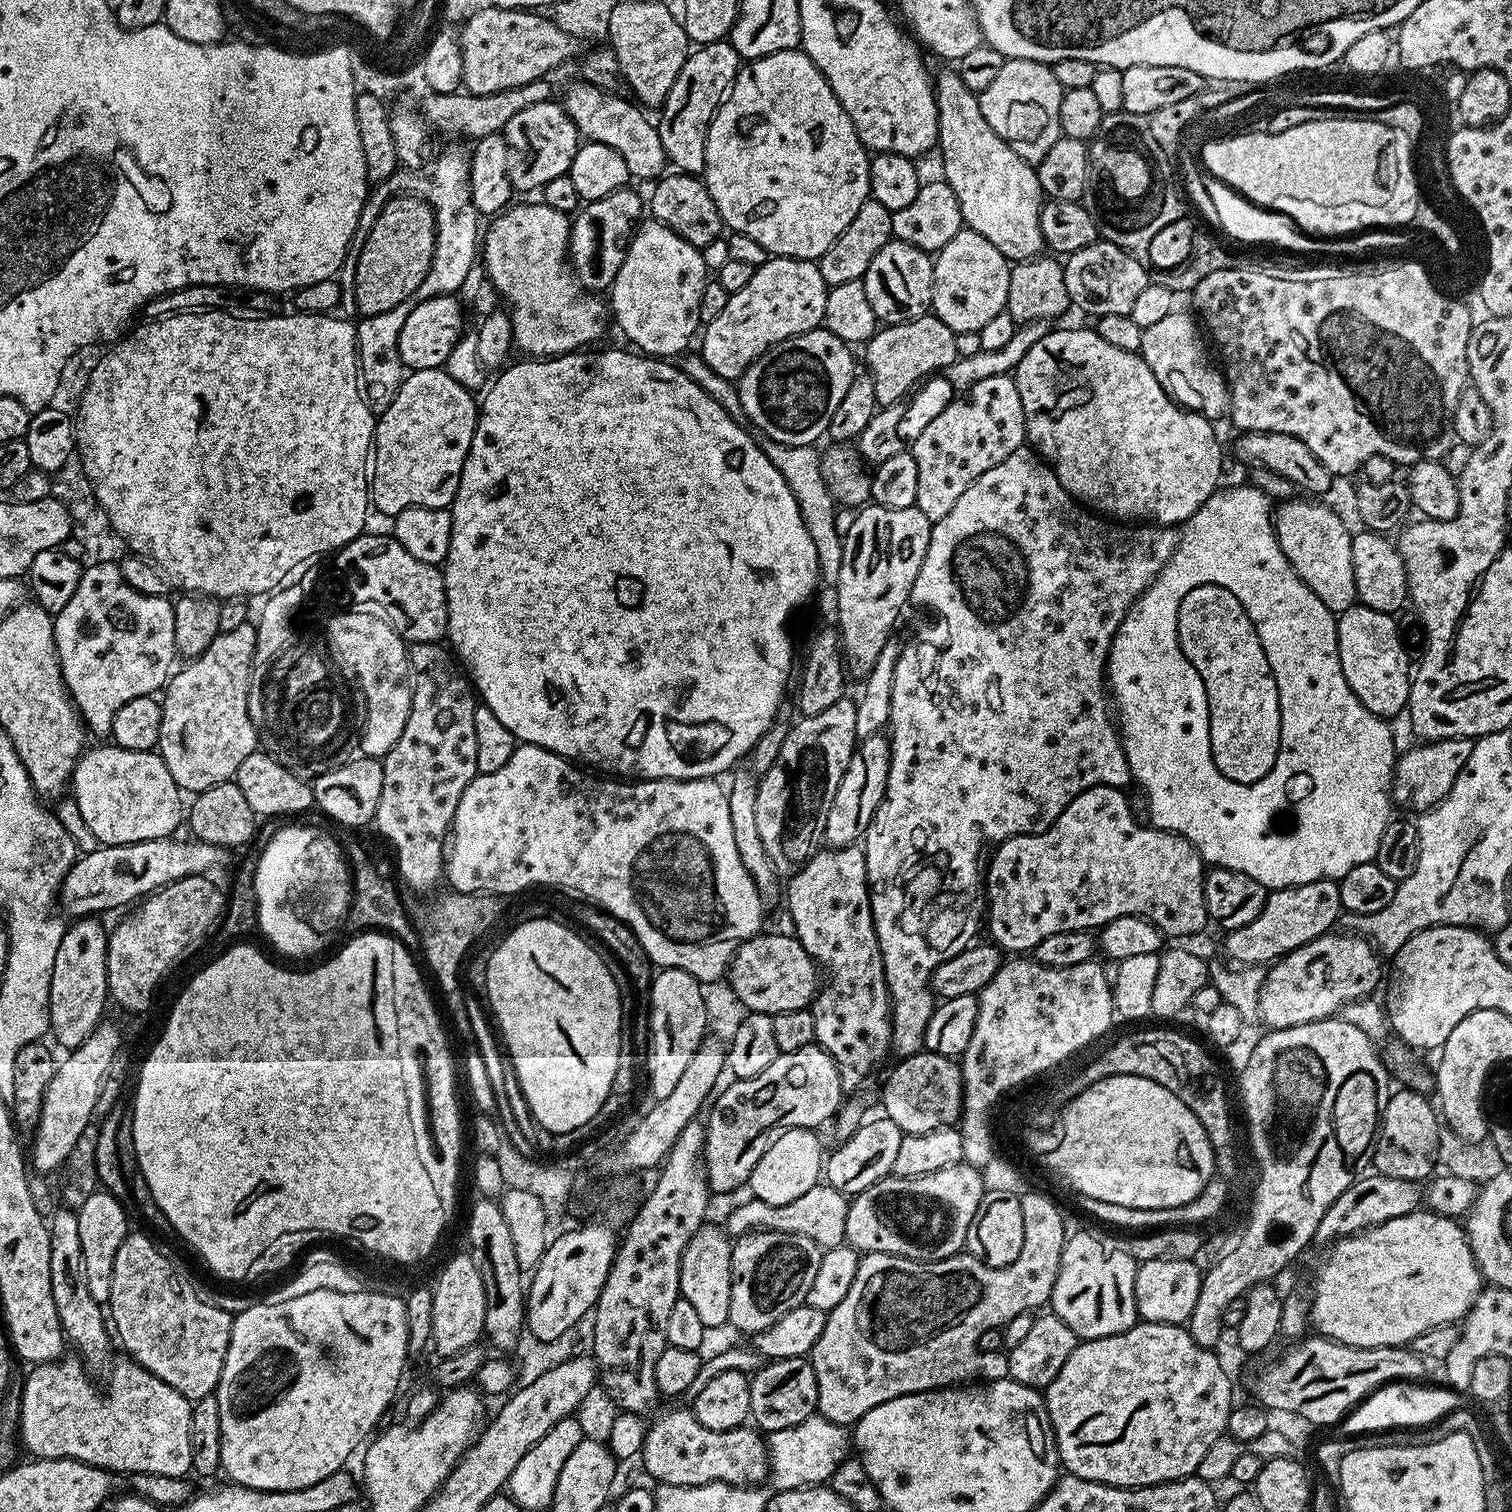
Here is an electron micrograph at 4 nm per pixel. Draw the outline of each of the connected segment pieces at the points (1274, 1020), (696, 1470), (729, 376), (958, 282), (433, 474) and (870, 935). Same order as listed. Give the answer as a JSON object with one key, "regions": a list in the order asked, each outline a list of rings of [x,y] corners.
{"regions":[[[[1325,934],[1311,940],[1306,946],[1302,946],[1293,952],[1287,952],[1275,961],[1267,969],[1264,976],[1264,985],[1259,985],[1259,1000],[1257,1010],[1259,1023],[1264,1023],[1265,1029],[1289,1028],[1290,1026],[1302,1026],[1315,1020],[1326,1020],[1337,1015],[1336,1012],[1349,1004],[1355,1004],[1372,994],[1376,983],[1380,980],[1380,960],[1377,949],[1363,935],[1336,936],[1337,934]]],[[[687,1407],[672,1408],[648,1424],[642,1461],[657,1485],[697,1488],[703,1484],[760,1486],[769,1479],[768,1441],[755,1427],[734,1430],[706,1430]]],[[[772,256],[761,268],[753,271],[750,283],[743,290],[729,295],[722,314],[718,314],[714,322],[703,325],[698,355],[714,374],[722,374],[722,378],[733,382],[739,381],[742,373],[766,349],[823,325],[828,289],[817,261]]],[[[965,226],[935,253],[931,311],[946,322],[952,332],[980,333],[995,316],[1007,309],[1011,273],[1012,264],[1004,257],[1002,250],[998,250],[994,242],[986,242],[982,234]]],[[[431,368],[430,370],[409,371],[400,384],[398,394],[386,410],[379,413],[376,421],[376,435],[374,437],[374,463],[370,468],[370,504],[387,518],[394,518],[402,510],[407,508],[448,508],[452,499],[458,494],[458,486],[462,478],[464,463],[470,450],[470,442],[474,442],[474,430],[476,429],[476,417],[478,415],[478,400],[466,386],[460,385],[444,368]]],[[[831,846],[813,851],[786,884],[791,931],[822,969],[822,987],[810,1005],[815,1043],[834,1058],[845,1090],[856,1090],[892,1047],[892,1013],[884,960],[876,937],[874,909],[868,897],[863,847]]]]}

